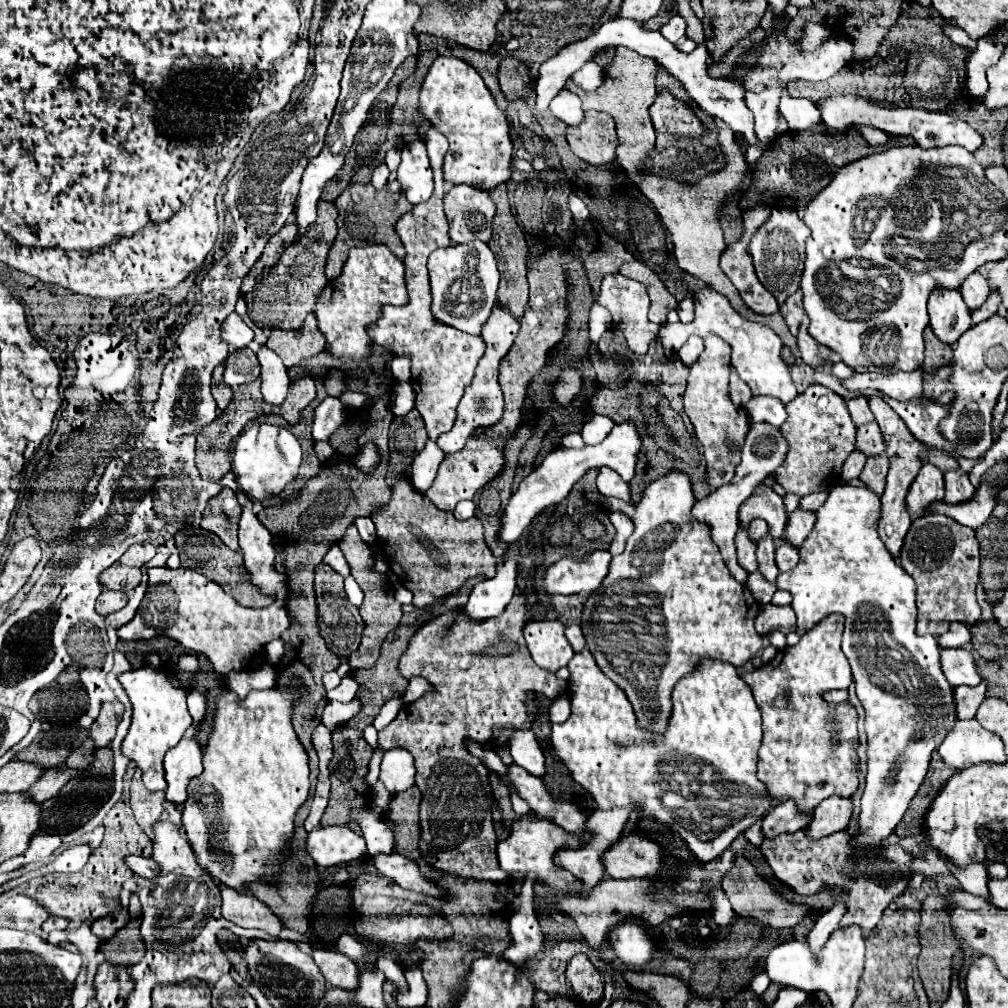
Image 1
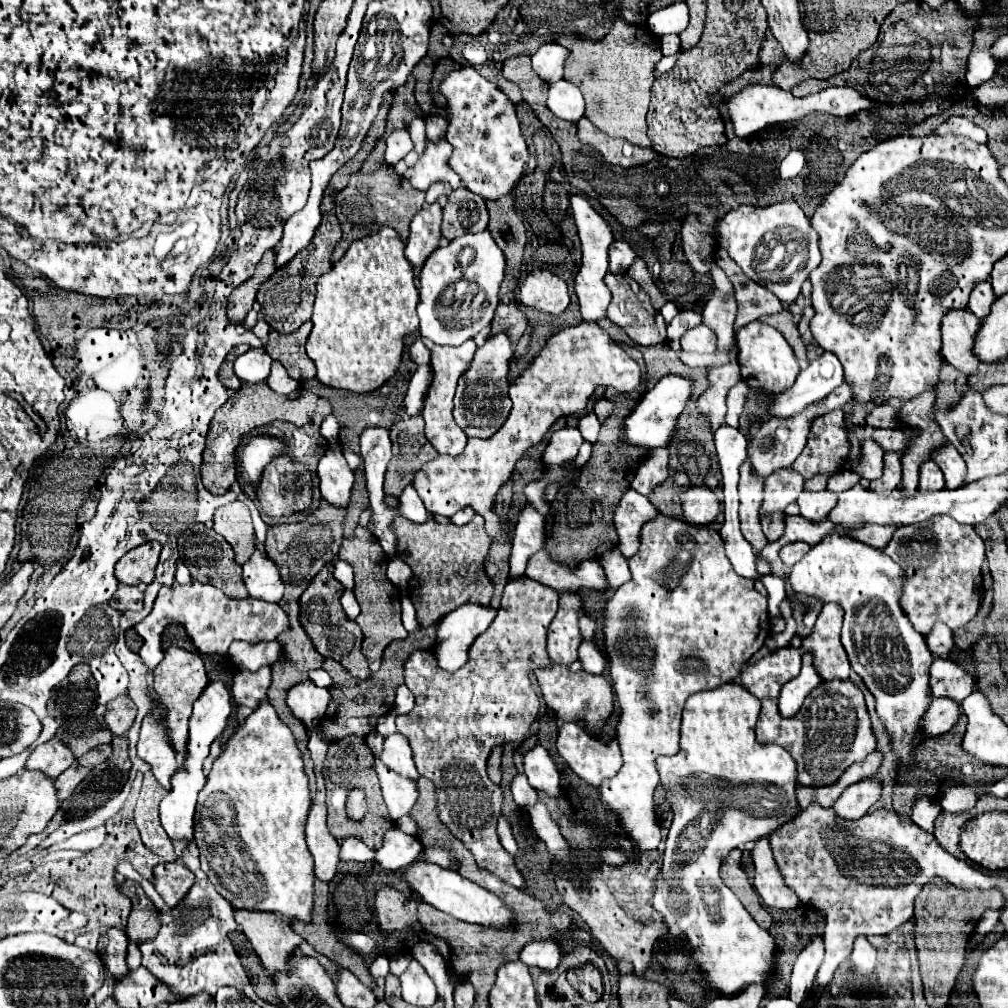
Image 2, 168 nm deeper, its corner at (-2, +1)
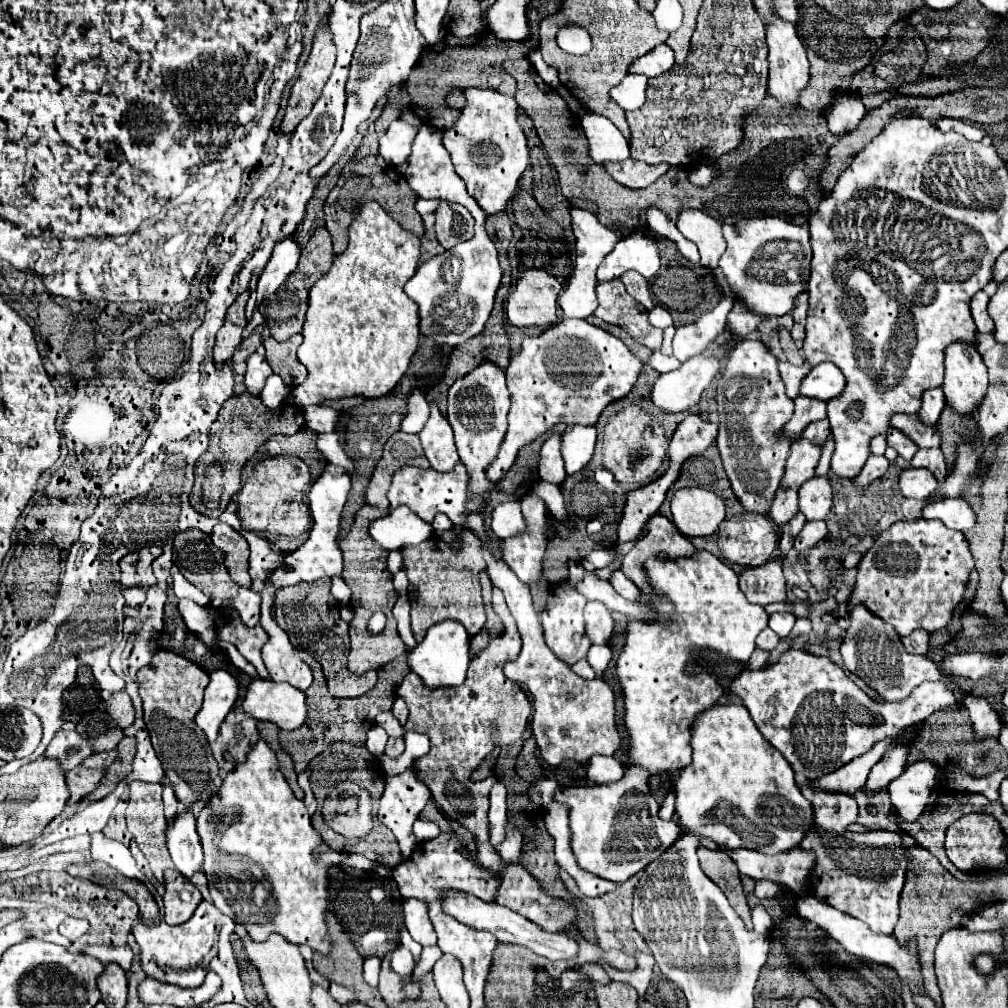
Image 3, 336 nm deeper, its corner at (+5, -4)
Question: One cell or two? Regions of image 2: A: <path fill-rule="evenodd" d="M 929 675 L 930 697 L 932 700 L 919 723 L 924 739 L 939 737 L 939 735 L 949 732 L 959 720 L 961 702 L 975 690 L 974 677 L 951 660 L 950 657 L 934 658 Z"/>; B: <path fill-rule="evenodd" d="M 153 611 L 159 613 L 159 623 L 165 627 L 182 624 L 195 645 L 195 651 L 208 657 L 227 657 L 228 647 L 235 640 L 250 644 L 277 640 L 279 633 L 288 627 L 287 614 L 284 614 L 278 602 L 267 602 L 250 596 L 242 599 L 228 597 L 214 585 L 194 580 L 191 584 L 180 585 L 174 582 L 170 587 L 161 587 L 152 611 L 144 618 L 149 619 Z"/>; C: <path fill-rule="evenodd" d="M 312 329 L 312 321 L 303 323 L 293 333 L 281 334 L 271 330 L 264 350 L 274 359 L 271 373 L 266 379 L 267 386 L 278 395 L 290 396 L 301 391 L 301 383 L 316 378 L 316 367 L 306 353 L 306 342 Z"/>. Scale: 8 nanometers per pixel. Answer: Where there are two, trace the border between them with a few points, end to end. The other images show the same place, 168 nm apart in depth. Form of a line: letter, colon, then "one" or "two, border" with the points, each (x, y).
A: two, border (932, 700), (938, 697), (945, 697), (959, 704)
B: one
C: two, border (274, 360), (291, 377), (301, 382)

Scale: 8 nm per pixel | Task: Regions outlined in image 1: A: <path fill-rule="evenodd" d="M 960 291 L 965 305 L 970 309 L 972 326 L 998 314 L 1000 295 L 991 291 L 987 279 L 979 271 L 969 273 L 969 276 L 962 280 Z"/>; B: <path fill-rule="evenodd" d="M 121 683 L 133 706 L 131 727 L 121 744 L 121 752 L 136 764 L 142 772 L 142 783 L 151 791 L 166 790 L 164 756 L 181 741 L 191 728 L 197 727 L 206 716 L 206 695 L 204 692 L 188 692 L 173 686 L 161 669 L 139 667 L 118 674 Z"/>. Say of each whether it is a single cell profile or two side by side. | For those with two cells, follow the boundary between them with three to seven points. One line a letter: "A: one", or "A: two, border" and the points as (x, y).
A: two, border (991, 291), (979, 307), (970, 310)
B: two, border (188, 693), (185, 701), (192, 718), (192, 727)

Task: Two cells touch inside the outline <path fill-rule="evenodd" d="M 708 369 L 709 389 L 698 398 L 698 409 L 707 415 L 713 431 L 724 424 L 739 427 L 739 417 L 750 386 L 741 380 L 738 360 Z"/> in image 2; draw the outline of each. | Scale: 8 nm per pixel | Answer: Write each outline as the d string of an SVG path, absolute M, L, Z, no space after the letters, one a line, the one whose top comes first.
M736 359L722 367L708 369L709 389L698 398L697 404L698 409L707 415L710 428L717 431L724 425L728 391L741 380L740 366Z
M739 380L738 384L728 391L724 424L735 428L739 427L739 417L745 406L745 395L748 389L750 389L750 386L745 381Z

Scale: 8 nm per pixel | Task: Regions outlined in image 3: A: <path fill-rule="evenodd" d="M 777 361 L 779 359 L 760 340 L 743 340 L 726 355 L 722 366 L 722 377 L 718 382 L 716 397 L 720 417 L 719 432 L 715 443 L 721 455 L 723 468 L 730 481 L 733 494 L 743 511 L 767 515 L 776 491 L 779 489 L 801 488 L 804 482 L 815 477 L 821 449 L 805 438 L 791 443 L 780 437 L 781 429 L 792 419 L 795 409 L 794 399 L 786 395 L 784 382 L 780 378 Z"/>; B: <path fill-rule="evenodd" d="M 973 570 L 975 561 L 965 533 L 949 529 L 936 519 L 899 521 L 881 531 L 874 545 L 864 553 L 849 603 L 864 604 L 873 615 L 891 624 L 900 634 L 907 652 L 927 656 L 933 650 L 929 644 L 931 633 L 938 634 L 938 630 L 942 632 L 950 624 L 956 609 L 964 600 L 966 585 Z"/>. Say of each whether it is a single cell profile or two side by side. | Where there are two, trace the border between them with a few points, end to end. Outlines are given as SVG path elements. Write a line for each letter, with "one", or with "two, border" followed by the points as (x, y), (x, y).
A: two, border (791, 443), (783, 472), (778, 482), (779, 488)
B: two, border (931, 632), (918, 628), (908, 635), (901, 637)

